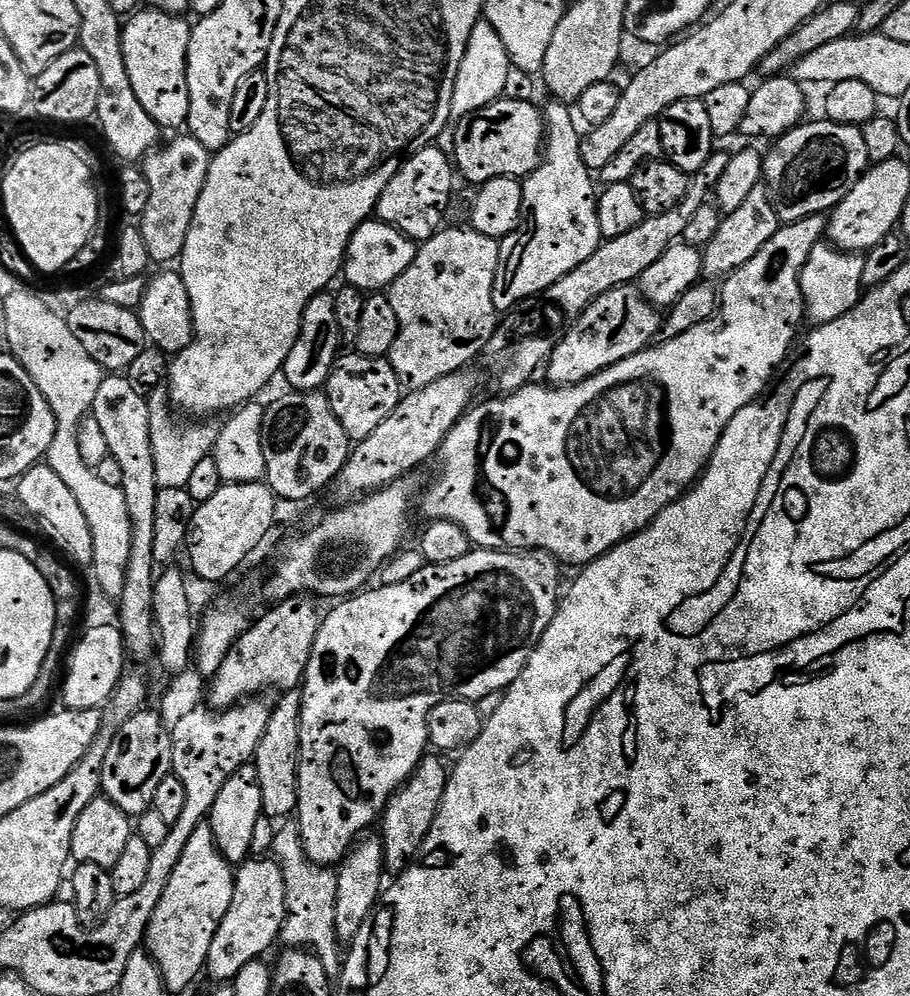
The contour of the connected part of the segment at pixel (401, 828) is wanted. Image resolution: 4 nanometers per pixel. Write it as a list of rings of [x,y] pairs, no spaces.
[[[425,755],[420,765],[415,768],[411,776],[401,784],[400,788],[389,798],[388,804],[382,813],[384,824],[384,866],[389,873],[399,874],[409,867],[420,855],[422,846],[430,834],[430,826],[434,826],[434,818],[440,809],[444,791],[448,785],[450,775],[449,765],[439,760],[439,755]]]

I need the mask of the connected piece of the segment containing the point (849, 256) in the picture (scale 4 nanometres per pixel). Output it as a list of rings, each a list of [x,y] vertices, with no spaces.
[[[821,242],[814,246],[806,260],[806,266],[802,266],[800,275],[800,289],[804,295],[804,306],[806,316],[813,325],[819,326],[829,324],[838,318],[842,318],[846,313],[860,301],[862,293],[865,291],[863,284],[863,268],[865,257],[855,252],[843,252],[840,248],[828,242]]]

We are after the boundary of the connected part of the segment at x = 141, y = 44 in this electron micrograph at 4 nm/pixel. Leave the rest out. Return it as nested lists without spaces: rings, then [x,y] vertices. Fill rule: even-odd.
[[[147,11],[129,15],[123,25],[122,54],[126,58],[126,74],[130,74],[130,86],[134,86],[138,102],[142,102],[142,110],[146,110],[161,129],[180,130],[187,125],[190,114],[186,66],[192,24],[184,21],[185,17],[180,14]]]

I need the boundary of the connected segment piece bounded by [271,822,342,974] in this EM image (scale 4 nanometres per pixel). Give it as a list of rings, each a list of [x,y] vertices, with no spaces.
[[[288,823],[292,824],[285,828],[277,827],[271,851],[286,882],[286,918],[280,931],[280,940],[288,943],[285,945],[289,949],[312,952],[327,972],[336,974],[342,968],[342,945],[334,926],[334,906],[338,902],[336,872],[331,867],[315,864],[311,860],[304,843],[300,841],[299,823]]]

